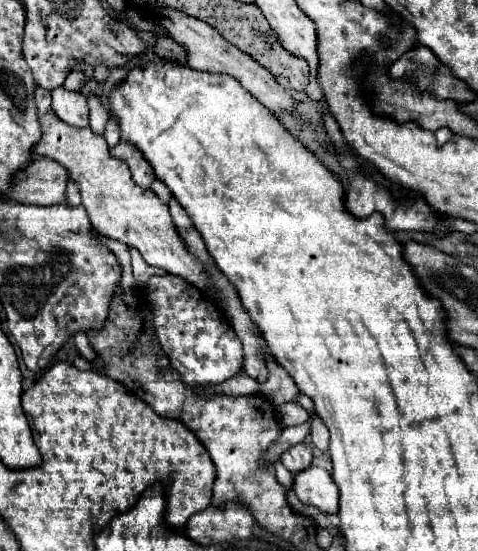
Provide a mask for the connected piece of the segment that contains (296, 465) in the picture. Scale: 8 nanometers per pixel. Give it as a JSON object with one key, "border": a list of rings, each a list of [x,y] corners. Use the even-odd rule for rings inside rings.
{"border":[[[296,444],[292,448],[288,448],[282,456],[280,456],[280,462],[292,472],[300,472],[300,470],[306,470],[310,464],[312,464],[312,448],[308,444]]]}

